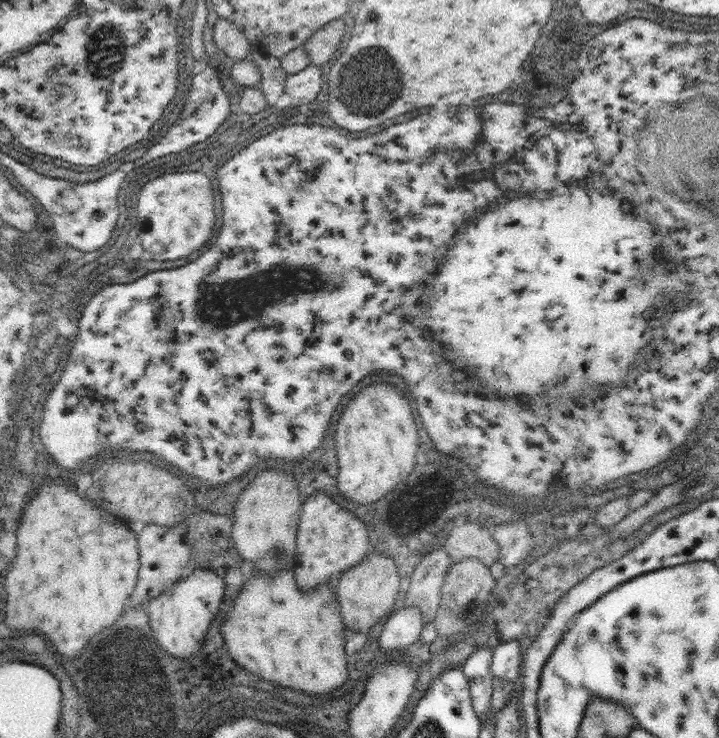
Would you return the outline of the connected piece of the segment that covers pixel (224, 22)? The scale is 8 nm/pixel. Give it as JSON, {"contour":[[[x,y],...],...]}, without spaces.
{"contour":[[[219,18],[213,28],[213,42],[219,50],[225,52],[225,56],[237,60],[245,60],[249,54],[249,40],[243,34],[241,28],[237,28],[227,18]]]}

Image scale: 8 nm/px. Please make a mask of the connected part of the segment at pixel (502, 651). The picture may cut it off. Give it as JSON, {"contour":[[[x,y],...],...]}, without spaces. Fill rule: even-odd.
{"contour":[[[507,642],[493,648],[493,658],[489,664],[489,672],[493,676],[493,682],[511,682],[517,684],[519,668],[521,668],[521,646],[519,642]]]}

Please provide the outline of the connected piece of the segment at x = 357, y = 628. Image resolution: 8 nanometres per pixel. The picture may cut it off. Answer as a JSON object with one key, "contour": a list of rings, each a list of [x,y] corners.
{"contour":[[[369,554],[359,566],[343,572],[337,582],[337,602],[341,612],[341,622],[345,624],[347,634],[367,632],[375,624],[387,620],[397,606],[399,594],[399,572],[391,558],[381,558]]]}

